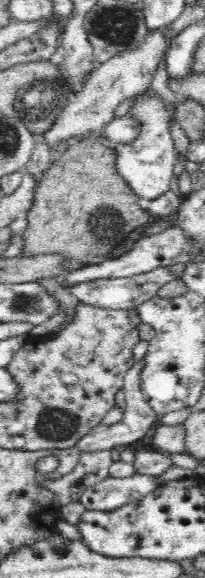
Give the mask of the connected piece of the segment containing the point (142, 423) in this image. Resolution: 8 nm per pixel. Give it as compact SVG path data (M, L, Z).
M144 361L134 364L127 375L125 375L125 407L122 418L116 423L107 425L99 424L94 427L84 438L77 443L77 449L83 452L104 451L125 448L132 444L139 444L143 439L147 439L152 434L153 425L159 418L158 413L147 403L145 396L142 395L140 376L143 370Z

